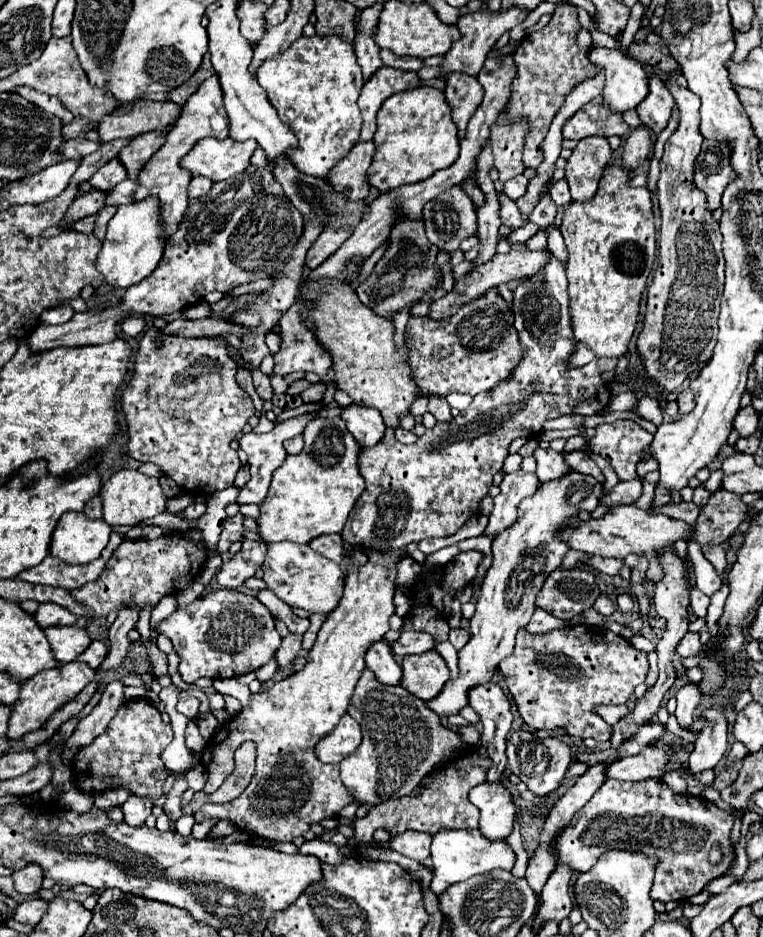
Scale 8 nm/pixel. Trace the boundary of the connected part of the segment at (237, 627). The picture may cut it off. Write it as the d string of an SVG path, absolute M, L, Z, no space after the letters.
M216 590L172 612L162 620L158 632L168 636L180 654L182 680L194 684L202 676L236 678L272 660L282 642L274 620L272 612L258 598L238 590Z

